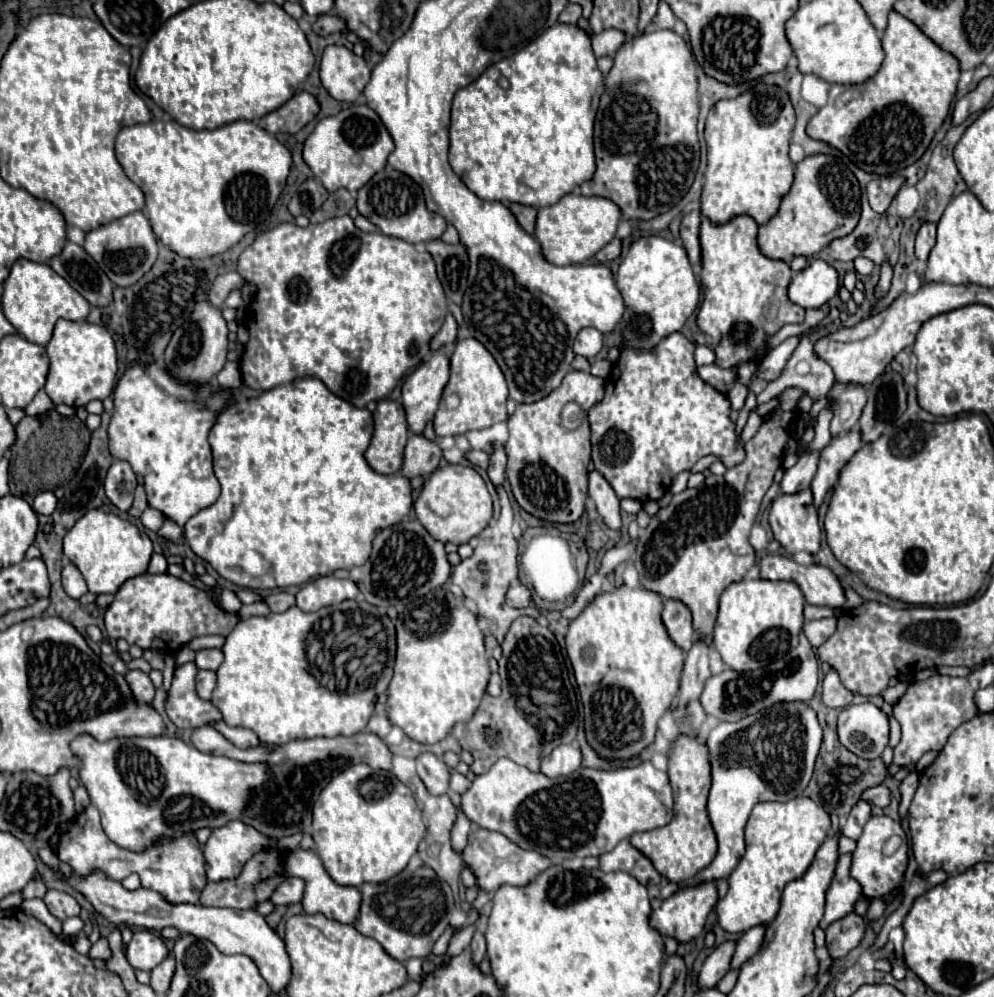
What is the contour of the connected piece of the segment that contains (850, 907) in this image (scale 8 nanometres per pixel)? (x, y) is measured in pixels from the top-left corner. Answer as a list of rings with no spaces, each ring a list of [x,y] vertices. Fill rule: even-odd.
[[[840,855],[834,869],[834,877],[826,891],[826,913],[822,917],[822,929],[854,913],[854,905],[862,897],[860,885],[848,875],[848,867],[850,867],[850,855]]]

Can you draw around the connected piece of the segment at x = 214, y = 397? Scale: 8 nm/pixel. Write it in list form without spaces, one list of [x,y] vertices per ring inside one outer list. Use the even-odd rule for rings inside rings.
[[[134,363],[116,385],[116,413],[108,427],[112,455],[132,465],[144,483],[148,505],[180,527],[200,509],[210,507],[220,495],[220,483],[212,469],[208,431],[214,425],[216,411],[226,401],[224,391],[210,393],[210,385],[188,387],[176,383],[158,365],[140,367],[140,363]]]

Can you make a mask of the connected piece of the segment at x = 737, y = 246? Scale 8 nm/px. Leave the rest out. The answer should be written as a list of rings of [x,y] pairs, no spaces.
[[[740,215],[724,225],[712,225],[706,217],[700,227],[704,301],[698,311],[698,327],[712,339],[716,365],[722,369],[760,359],[760,349],[782,325],[802,323],[804,309],[786,295],[792,271],[784,261],[768,259],[756,245],[758,225],[752,217]]]

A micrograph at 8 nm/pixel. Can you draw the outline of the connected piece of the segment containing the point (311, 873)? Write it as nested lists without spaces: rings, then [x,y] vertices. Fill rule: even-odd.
[[[304,849],[290,851],[288,859],[284,861],[284,871],[288,871],[288,875],[292,877],[302,877],[306,881],[306,891],[302,899],[306,913],[322,913],[328,919],[334,919],[340,923],[350,923],[350,925],[356,923],[360,913],[360,889],[334,883],[332,877],[326,873],[320,857],[314,851],[304,851]]]

